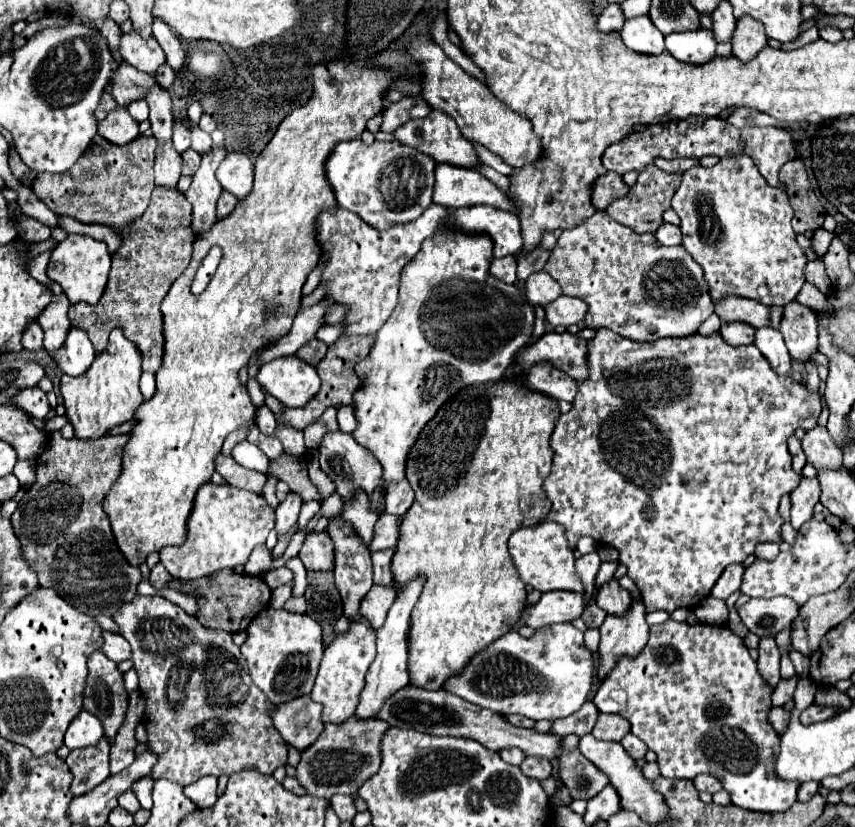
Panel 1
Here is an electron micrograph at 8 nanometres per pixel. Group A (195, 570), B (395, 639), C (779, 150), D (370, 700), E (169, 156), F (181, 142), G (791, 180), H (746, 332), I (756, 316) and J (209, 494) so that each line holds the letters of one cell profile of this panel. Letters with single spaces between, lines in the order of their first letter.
A J
B D
C
E
F
G
H
I

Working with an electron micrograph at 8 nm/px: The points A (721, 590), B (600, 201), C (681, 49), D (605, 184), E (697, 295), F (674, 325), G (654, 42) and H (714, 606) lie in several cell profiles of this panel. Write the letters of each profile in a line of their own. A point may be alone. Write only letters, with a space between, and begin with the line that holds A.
A
B D
C
E F
G
H

